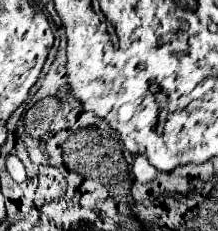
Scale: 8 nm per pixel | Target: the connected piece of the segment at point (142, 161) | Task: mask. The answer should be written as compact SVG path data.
M137 155L133 161L133 175L139 183L147 183L147 181L155 179L157 169L149 163L149 159L145 155Z

